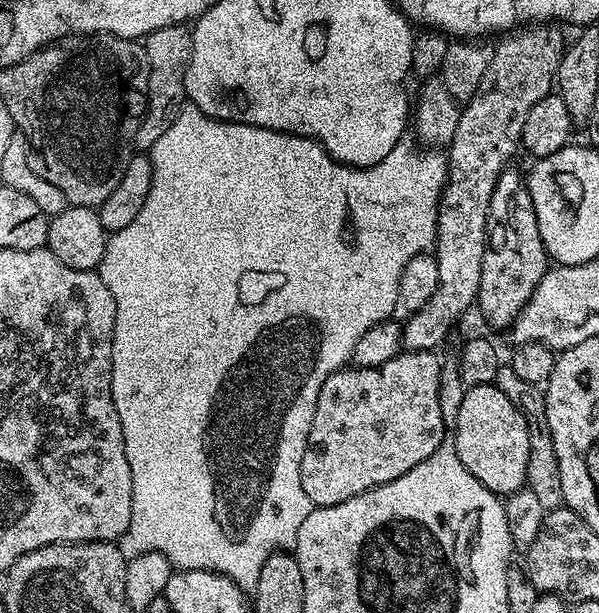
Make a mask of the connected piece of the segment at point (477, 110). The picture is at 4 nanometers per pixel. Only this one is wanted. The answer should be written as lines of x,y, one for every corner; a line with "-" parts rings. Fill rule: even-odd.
532,24
532,25
529,25
527,27
527,30
529,29
528,34
513,33
511,36
508,36
508,37
513,36
513,38
508,38
508,39
505,40
505,42
500,42
500,43
497,44
497,46
494,46
494,49
492,50
492,58
491,58
490,61
488,61
488,67
486,68
486,72
482,76
482,84
480,85
480,90
476,93
476,95
474,95
474,97
471,98
470,101
468,101
468,103
466,103
466,105
463,107
463,109
461,109
460,119
458,120
458,128
454,132
454,136
452,137
451,143
447,147
447,150
446,150
446,157
448,159
448,180
444,184
444,193
441,194
441,196
440,196
440,204
439,204
439,207
436,211
436,245
434,247
434,257
436,259
436,263
438,264
438,288
436,288
434,290
434,296
430,296
430,300
426,300
426,304
422,304
422,308
418,308
417,310
411,311
411,314
410,314
409,318
412,318
412,319
410,319
408,323
406,321
403,323
403,326
402,326
402,346
403,346
404,350
431,350
431,351
435,351
437,349
436,345
438,345
439,342
442,341
443,338
446,337
447,334
451,332
452,325
454,325
455,322
458,321
459,318
462,317
463,314
466,313
467,310
471,308
471,306
472,306
472,309
473,309
473,307
475,307
477,305
478,299
480,297
480,285
482,284
482,260
484,259
484,246
485,246
485,244
488,243
488,213
490,212
490,200
494,196
494,188
498,184
498,180
502,176
502,172
506,169
509,169
509,166
510,166
511,162
508,162
508,161
510,161
511,158
515,156
516,146
517,146
517,150
518,150
518,147
521,145
520,137
522,136
522,124
526,124
526,116
530,116
530,108
534,108
534,104
538,104
538,100
542,100
544,97
546,97
546,95
548,95
550,93
553,93
554,83
555,83
555,80
556,80
556,69
558,69
558,67
560,67
560,55
563,54
565,49
566,49
566,38
565,38
565,42
564,42
563,36
560,35
559,32
555,30
555,28
557,29
557,27
555,25
552,25
552,24

